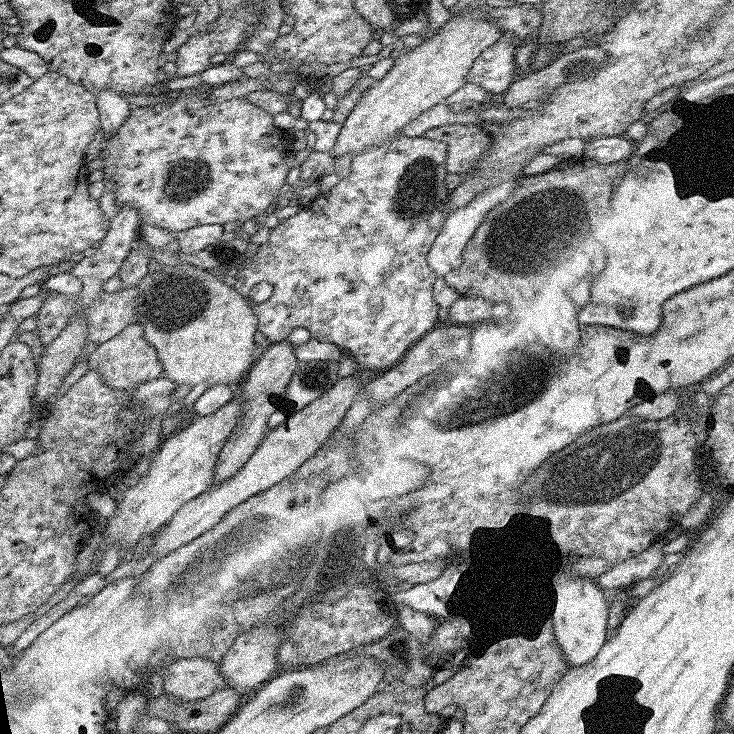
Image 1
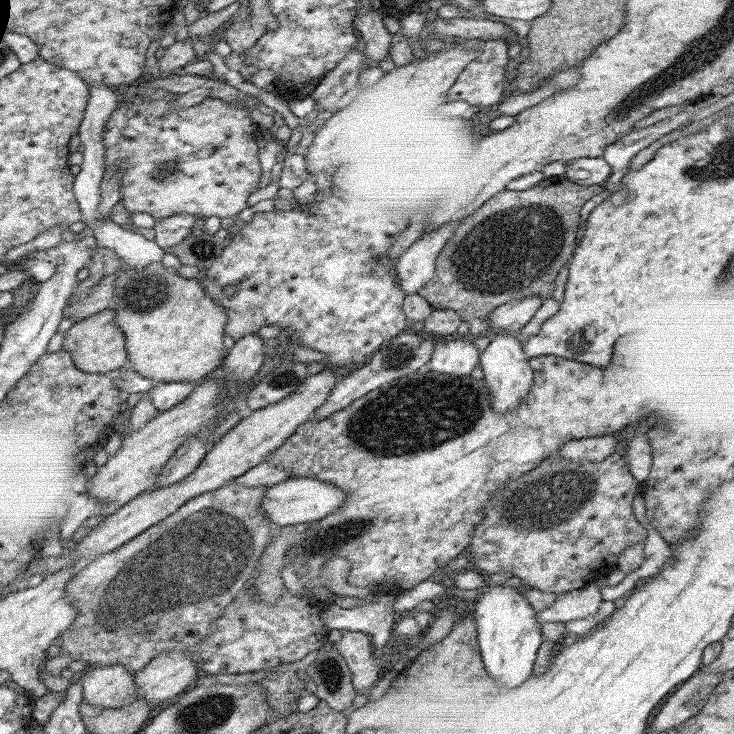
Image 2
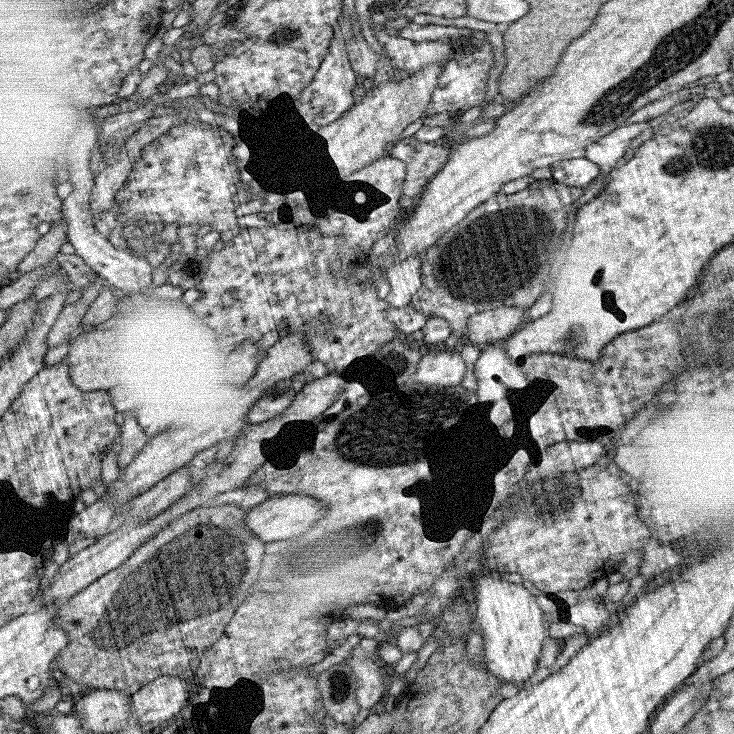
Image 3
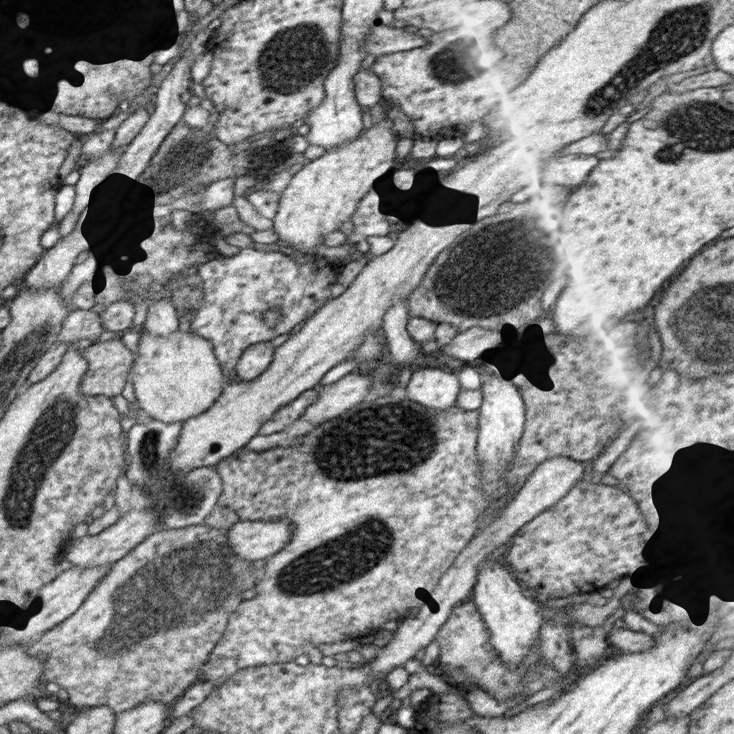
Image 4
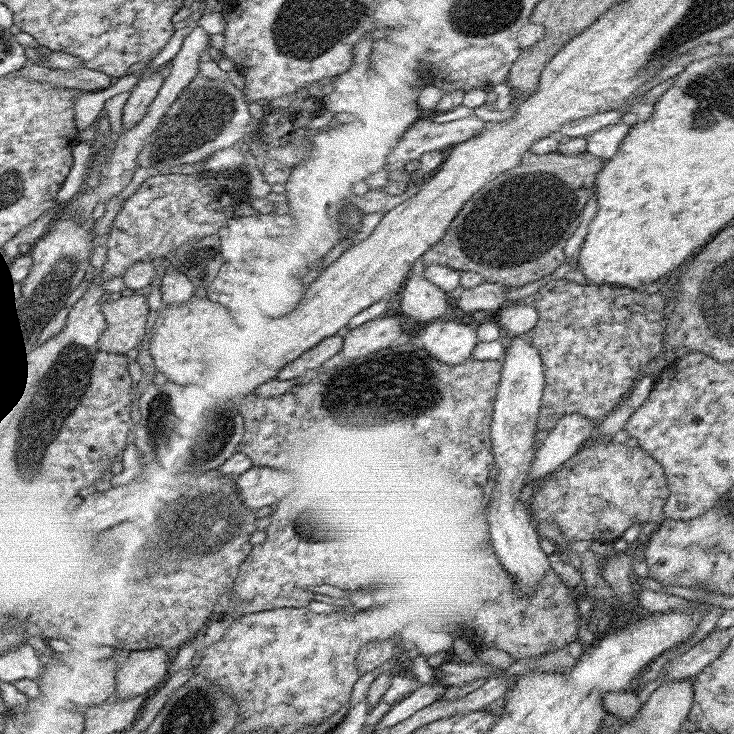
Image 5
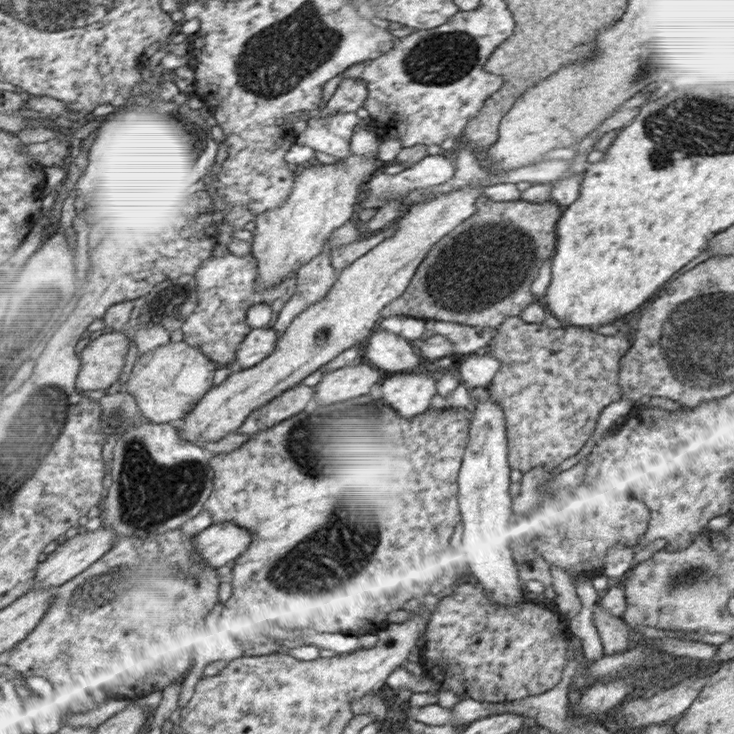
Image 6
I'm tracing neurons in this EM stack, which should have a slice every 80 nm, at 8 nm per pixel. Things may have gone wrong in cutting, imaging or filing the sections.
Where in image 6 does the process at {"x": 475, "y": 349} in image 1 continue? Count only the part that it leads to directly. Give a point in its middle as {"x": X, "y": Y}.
{"x": 411, "y": 395}

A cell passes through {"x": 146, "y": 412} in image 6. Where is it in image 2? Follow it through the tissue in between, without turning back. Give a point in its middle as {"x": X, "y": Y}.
{"x": 174, "y": 333}

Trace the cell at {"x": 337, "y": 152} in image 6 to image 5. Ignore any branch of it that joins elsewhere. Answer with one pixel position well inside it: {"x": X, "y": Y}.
{"x": 362, "y": 92}

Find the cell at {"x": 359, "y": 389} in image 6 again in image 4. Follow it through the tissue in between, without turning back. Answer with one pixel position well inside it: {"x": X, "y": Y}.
{"x": 349, "y": 393}

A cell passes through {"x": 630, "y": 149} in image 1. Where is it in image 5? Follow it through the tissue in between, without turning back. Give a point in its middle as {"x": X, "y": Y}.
{"x": 604, "y": 143}

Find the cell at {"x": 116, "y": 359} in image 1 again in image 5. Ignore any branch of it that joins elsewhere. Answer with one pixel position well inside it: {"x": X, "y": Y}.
{"x": 126, "y": 319}

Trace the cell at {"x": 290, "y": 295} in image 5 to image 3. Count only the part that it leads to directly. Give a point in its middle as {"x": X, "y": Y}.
{"x": 240, "y": 366}

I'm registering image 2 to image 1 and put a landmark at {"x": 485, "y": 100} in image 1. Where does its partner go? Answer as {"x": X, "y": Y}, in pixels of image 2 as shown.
{"x": 470, "y": 112}

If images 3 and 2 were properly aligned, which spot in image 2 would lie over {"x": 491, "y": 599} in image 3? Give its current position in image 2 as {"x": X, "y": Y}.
{"x": 489, "y": 595}

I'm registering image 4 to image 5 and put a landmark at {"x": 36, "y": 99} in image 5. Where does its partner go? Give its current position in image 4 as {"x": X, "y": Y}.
{"x": 16, "y": 146}

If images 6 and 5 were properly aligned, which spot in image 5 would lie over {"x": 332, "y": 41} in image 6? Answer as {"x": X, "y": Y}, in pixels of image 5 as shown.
{"x": 364, "y": 8}

